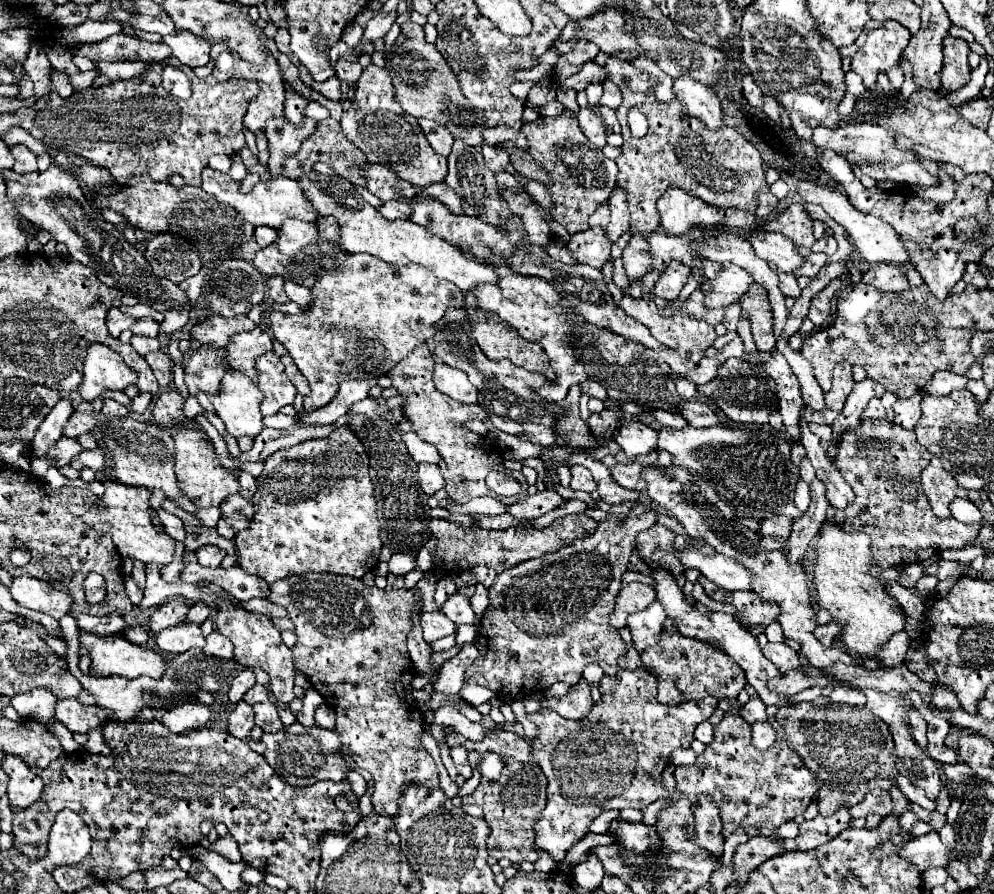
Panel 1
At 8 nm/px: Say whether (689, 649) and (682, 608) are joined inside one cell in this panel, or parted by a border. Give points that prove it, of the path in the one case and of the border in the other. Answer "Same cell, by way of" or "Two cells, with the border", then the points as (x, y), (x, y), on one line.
Two cells, with the border (667, 620), (672, 621), (673, 626), (683, 636), (702, 640), (713, 645), (722, 653), (730, 656), (730, 659), (736, 660), (741, 668)

